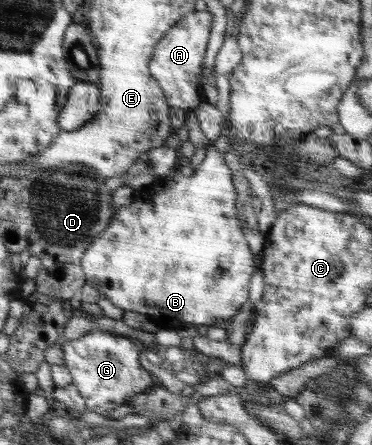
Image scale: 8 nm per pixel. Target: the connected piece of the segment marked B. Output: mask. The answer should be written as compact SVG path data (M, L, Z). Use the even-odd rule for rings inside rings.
M213 144L206 154L193 176L184 177L175 169L165 177L167 184L161 186L161 194L134 198L129 206L117 209L113 220L81 258L86 284L124 311L151 315L164 330L176 329L180 324L227 326L248 301L255 256L239 224L232 171Z

